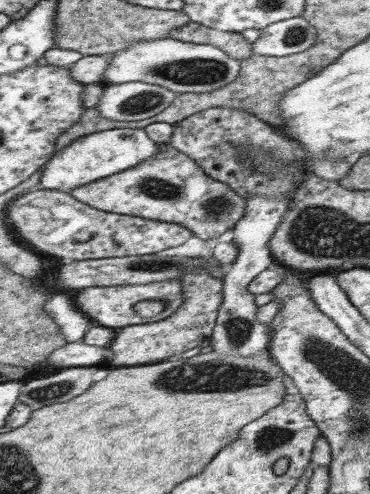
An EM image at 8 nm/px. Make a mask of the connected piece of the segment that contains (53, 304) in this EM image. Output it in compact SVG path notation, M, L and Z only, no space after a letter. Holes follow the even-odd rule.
M59 291L44 303L44 312L60 328L66 341L78 341L90 327L90 321L72 301L74 291ZM72 295L72 297L70 297Z

